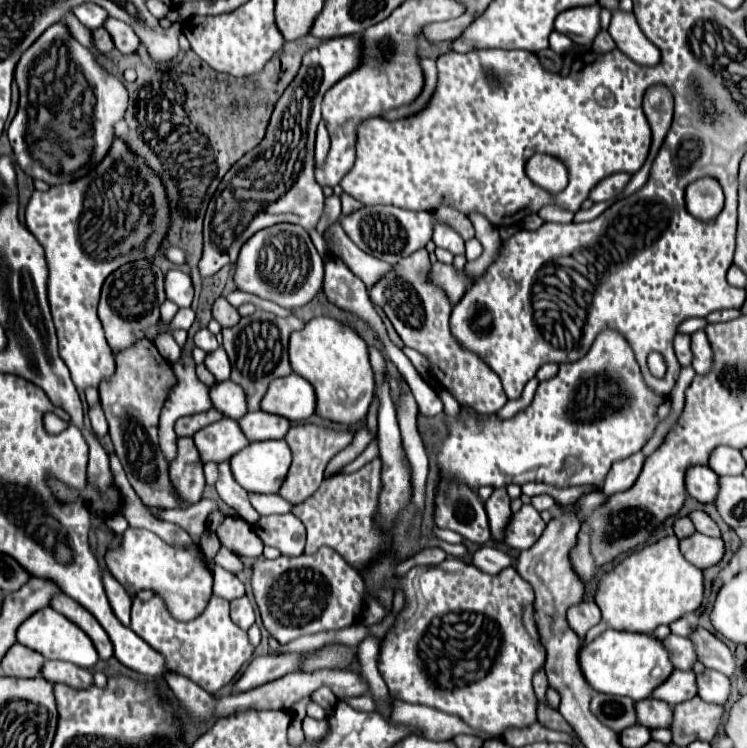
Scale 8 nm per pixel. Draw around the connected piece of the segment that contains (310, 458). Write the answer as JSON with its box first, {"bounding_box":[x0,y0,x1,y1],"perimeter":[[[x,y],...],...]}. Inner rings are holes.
{"bounding_box":[279,423,355,505],"perimeter":[[[313,423],[293,425],[289,429],[289,433],[285,435],[285,441],[289,443],[291,451],[293,451],[293,463],[291,463],[289,475],[287,475],[281,491],[279,491],[283,495],[283,499],[287,499],[287,501],[297,505],[297,503],[305,501],[307,497],[311,497],[311,491],[313,491],[313,483],[311,481],[321,481],[323,479],[325,465],[331,461],[331,457],[337,455],[337,451],[349,447],[353,437],[355,437],[353,431],[335,431],[331,427],[313,425]]]}

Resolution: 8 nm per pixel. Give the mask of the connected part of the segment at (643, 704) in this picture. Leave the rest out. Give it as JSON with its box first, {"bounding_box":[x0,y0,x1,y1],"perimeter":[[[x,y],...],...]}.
{"bounding_box":[635,697,673,729],"perimeter":[[[649,697],[649,699],[637,701],[635,707],[637,707],[639,723],[649,729],[659,729],[659,727],[669,729],[673,723],[673,705],[669,703],[661,703],[659,699]]]}

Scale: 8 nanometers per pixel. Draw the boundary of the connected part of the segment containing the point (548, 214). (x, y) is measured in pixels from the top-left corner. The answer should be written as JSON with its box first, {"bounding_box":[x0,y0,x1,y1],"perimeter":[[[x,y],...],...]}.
{"bounding_box":[539,205,573,223],"perimeter":[[[549,205],[549,207],[543,207],[539,211],[539,217],[543,221],[557,221],[557,223],[571,223],[573,221],[573,213],[571,211],[565,211],[565,209],[559,209],[555,205]]]}

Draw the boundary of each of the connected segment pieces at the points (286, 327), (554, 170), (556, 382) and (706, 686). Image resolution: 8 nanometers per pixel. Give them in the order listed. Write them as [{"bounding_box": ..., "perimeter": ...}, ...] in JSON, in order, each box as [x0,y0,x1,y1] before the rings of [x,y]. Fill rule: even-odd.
[{"bounding_box":[221,309,305,411],"perimeter":[[[257,309],[253,315],[243,317],[237,325],[225,327],[221,331],[223,349],[227,351],[227,355],[231,359],[231,367],[233,367],[231,381],[235,381],[237,385],[241,385],[245,389],[247,401],[249,401],[249,411],[259,411],[261,399],[273,379],[287,377],[289,373],[293,373],[291,363],[289,363],[287,345],[289,345],[289,335],[293,331],[299,331],[301,327],[305,327],[305,323],[295,315],[277,317],[275,313]]]},{"bounding_box":[525,153,569,193],"perimeter":[[[535,153],[527,161],[525,171],[535,185],[547,189],[549,193],[561,191],[569,181],[569,171],[565,169],[563,161],[555,159],[553,155],[545,155],[545,153]]]},{"bounding_box":[423,329,671,489],"perimeter":[[[605,329],[593,341],[589,353],[575,363],[561,363],[559,373],[539,383],[533,403],[519,411],[511,419],[499,419],[495,415],[479,415],[477,419],[467,415],[461,409],[461,419],[447,417],[449,435],[445,439],[437,437],[437,431],[423,431],[425,447],[431,445],[431,457],[435,461],[439,481],[453,481],[469,489],[489,487],[507,487],[509,483],[523,485],[527,481],[549,483],[555,487],[571,485],[597,485],[601,487],[611,465],[643,449],[647,439],[653,437],[653,431],[661,421],[669,417],[671,401],[665,395],[657,395],[643,379],[641,369],[629,343],[619,331]]]},{"bounding_box":[697,669,731,705],"perimeter":[[[707,669],[703,675],[697,675],[697,685],[699,685],[699,697],[703,701],[715,705],[725,705],[729,701],[731,681],[719,671]]]}]

